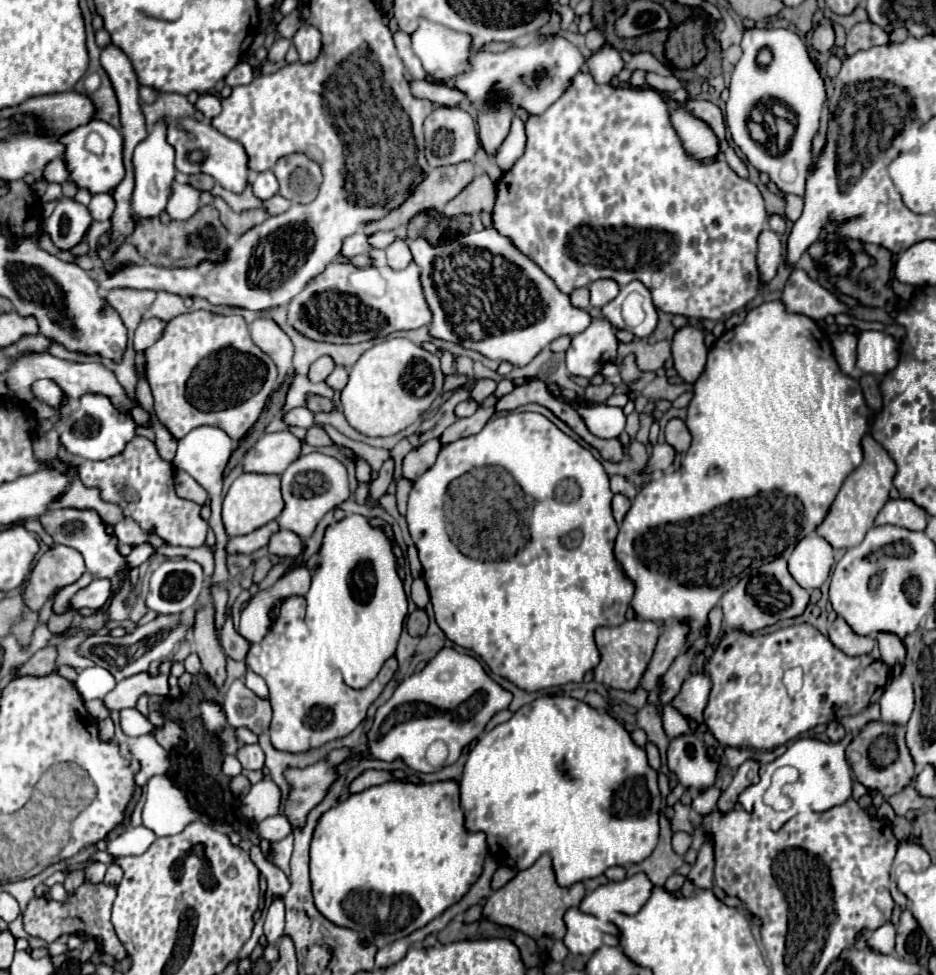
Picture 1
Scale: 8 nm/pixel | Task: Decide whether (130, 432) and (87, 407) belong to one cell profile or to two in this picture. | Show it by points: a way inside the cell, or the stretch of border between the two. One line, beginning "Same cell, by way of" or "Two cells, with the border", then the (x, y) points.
Same cell, by way of (109, 420)

